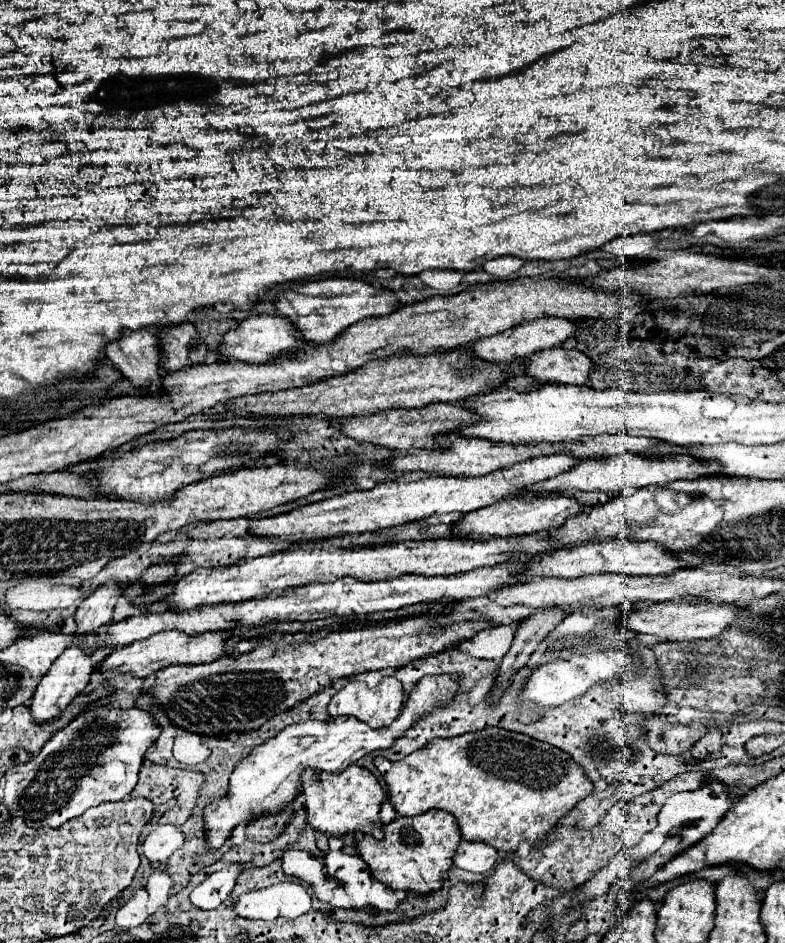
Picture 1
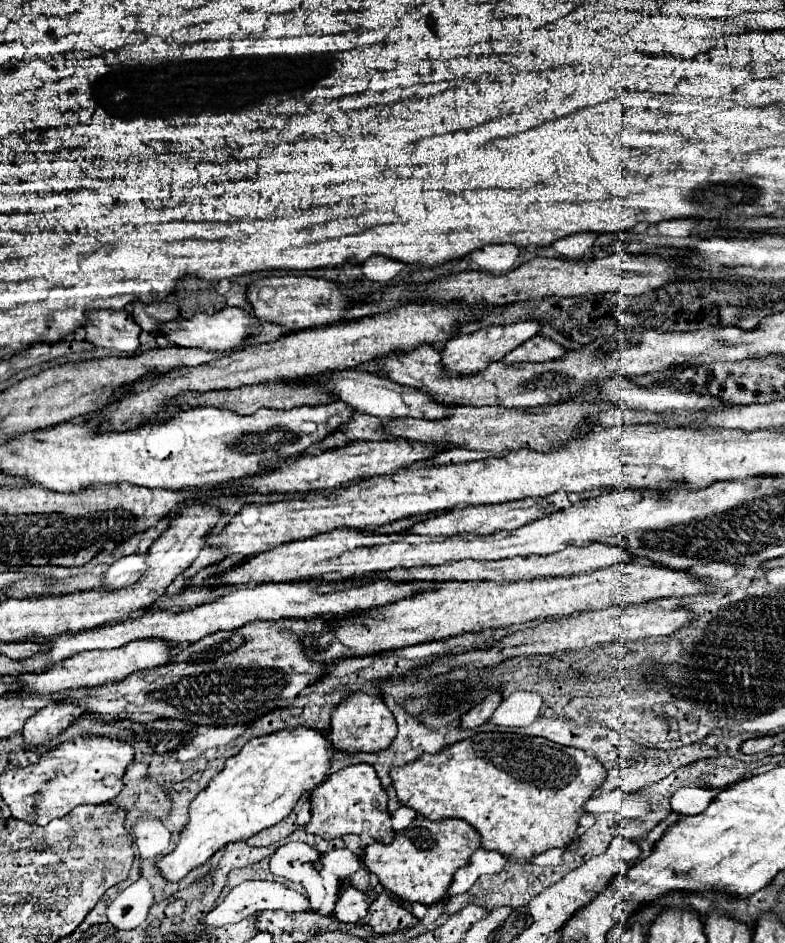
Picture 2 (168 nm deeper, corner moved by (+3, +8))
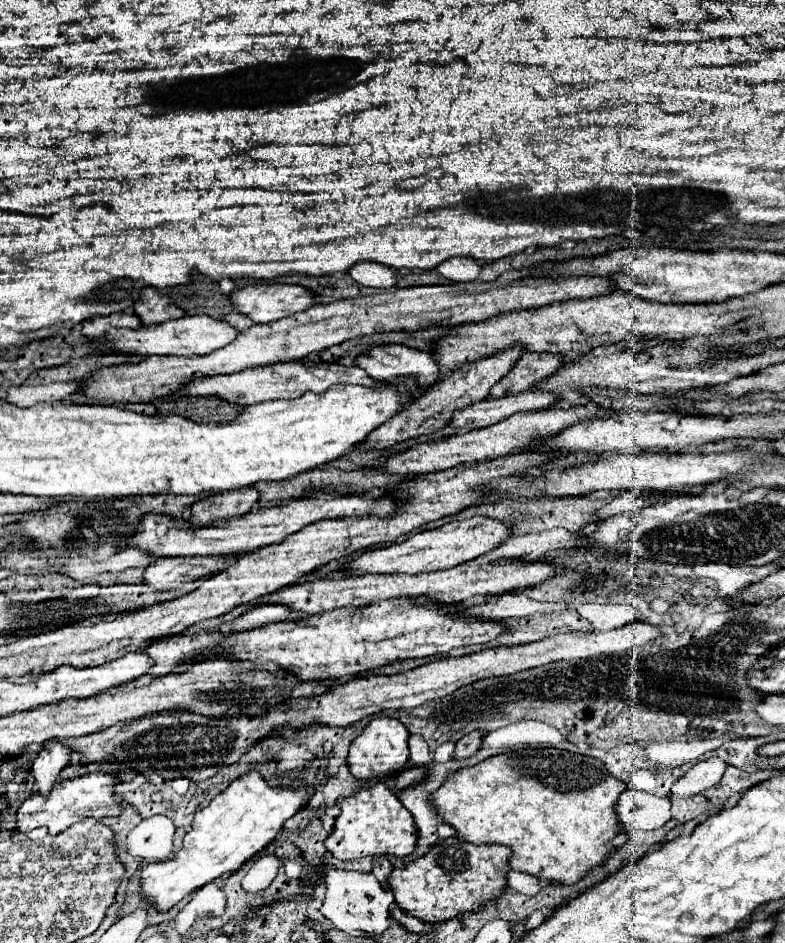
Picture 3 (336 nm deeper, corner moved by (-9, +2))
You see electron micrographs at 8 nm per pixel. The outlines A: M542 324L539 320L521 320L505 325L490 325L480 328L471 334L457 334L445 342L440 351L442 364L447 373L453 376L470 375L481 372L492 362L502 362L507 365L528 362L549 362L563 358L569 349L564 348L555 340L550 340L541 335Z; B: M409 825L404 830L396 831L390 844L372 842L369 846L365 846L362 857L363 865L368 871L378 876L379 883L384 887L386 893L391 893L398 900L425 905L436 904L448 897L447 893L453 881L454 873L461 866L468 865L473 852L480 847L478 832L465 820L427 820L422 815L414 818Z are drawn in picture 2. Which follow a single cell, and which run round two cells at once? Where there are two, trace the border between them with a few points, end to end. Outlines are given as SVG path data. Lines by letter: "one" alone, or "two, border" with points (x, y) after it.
A: two, border (540, 334), (533, 335), (516, 346), (502, 360)
B: one

